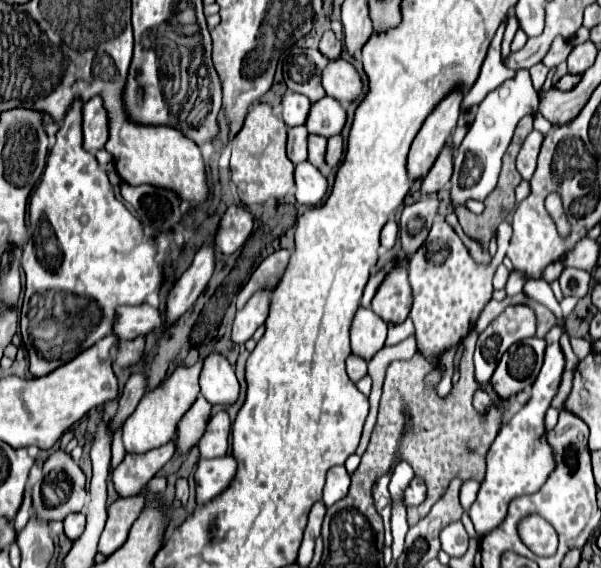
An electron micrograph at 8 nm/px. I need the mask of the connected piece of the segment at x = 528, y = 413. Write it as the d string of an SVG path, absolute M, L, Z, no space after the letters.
M548 344L544 352L544 364L530 392L530 400L522 410L518 410L512 416L512 420L506 426L502 426L496 440L490 444L490 450L486 454L486 478L480 486L476 502L468 510L468 516L480 536L486 536L504 520L510 500L538 492L546 482L548 474L554 470L554 454L552 448L546 444L544 414L550 408L554 394L558 392L562 370L564 354L560 350L560 344Z

